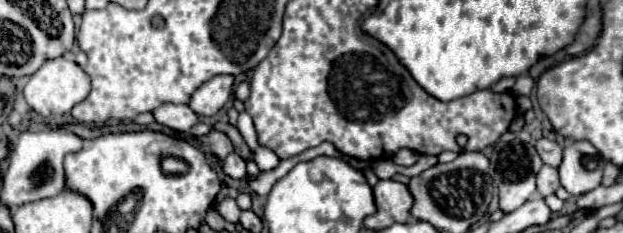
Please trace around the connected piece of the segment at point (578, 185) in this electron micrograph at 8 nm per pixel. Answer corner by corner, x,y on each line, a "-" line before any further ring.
573,142
563,150
563,162
559,166
561,186
573,194
581,196
601,184
605,160
589,142

